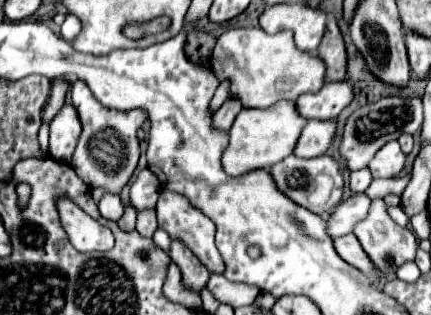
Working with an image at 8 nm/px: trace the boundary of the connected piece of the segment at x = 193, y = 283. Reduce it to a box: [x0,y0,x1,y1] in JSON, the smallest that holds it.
[170,240,210,292]

